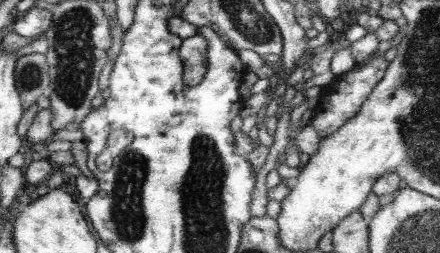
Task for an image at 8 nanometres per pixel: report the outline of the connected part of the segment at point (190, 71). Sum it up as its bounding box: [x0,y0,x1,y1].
[180,34,208,88]

